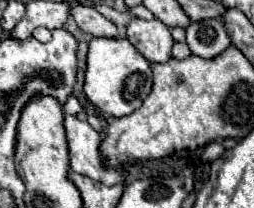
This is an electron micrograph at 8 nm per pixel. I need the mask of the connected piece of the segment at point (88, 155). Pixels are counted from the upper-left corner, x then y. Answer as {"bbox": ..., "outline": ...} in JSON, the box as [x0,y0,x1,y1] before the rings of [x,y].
{"bbox":[65,115,127,185],"outline":[[[65,115],[65,131],[69,141],[69,167],[75,173],[87,175],[105,185],[115,185],[127,179],[127,171],[103,169],[103,159],[99,155],[101,135],[87,123],[73,115]]]}

